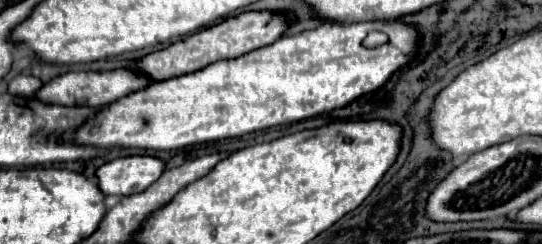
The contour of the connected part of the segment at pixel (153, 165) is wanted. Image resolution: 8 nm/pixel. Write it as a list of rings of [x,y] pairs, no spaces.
[[[126,156],[106,162],[96,170],[104,196],[130,196],[146,190],[164,172],[164,162],[154,156]]]

